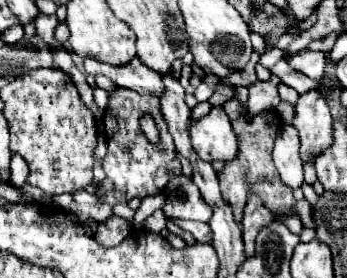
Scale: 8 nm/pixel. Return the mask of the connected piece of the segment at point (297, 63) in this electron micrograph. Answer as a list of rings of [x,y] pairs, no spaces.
[[[302,50],[300,54],[296,54],[292,60],[288,60],[288,64],[294,70],[300,70],[302,74],[306,74],[312,80],[322,80],[326,74],[326,64],[328,58],[324,52],[310,52],[310,50]]]

